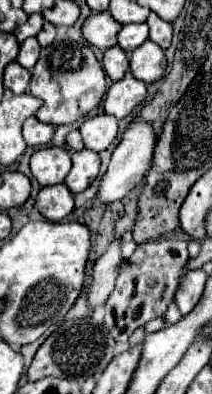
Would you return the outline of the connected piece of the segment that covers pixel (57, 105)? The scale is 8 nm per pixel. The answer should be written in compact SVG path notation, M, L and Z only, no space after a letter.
M56 40L54 44L42 48L42 54L32 70L30 94L44 102L36 112L36 118L46 124L60 126L76 122L102 102L106 90L106 72L96 60L92 48L82 42Z

